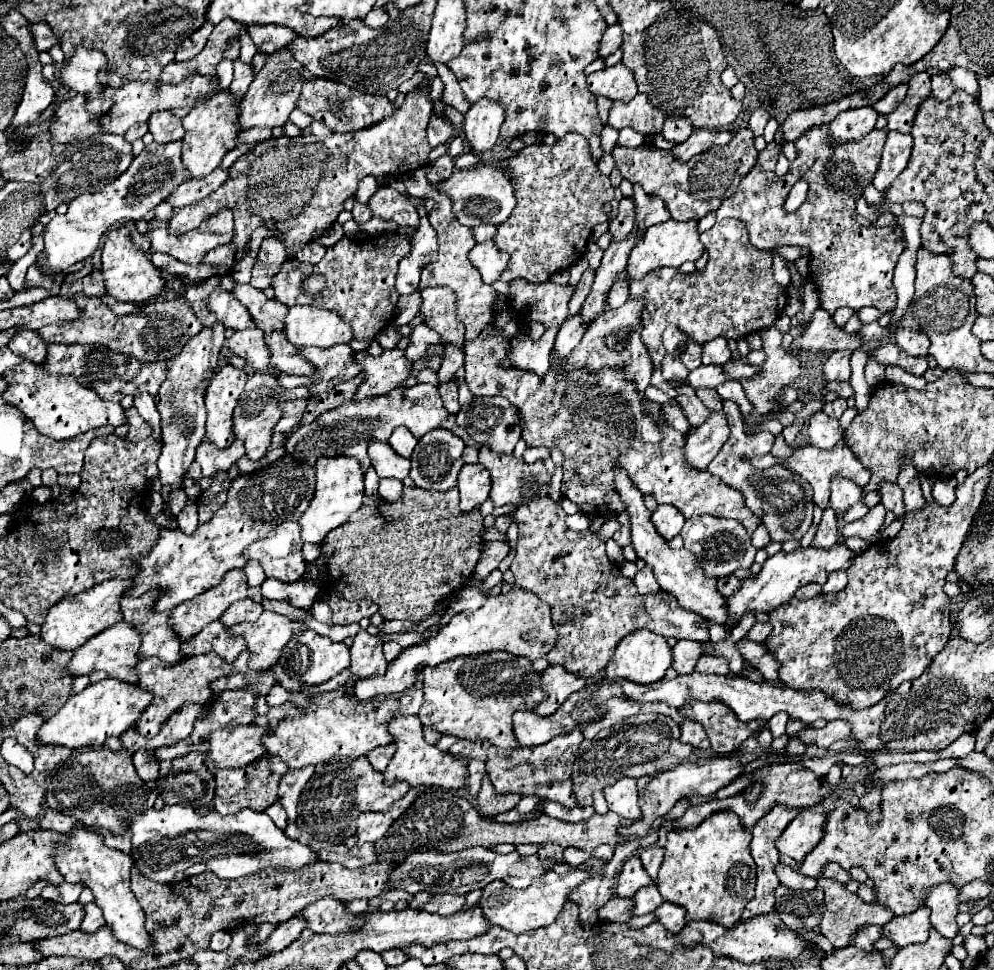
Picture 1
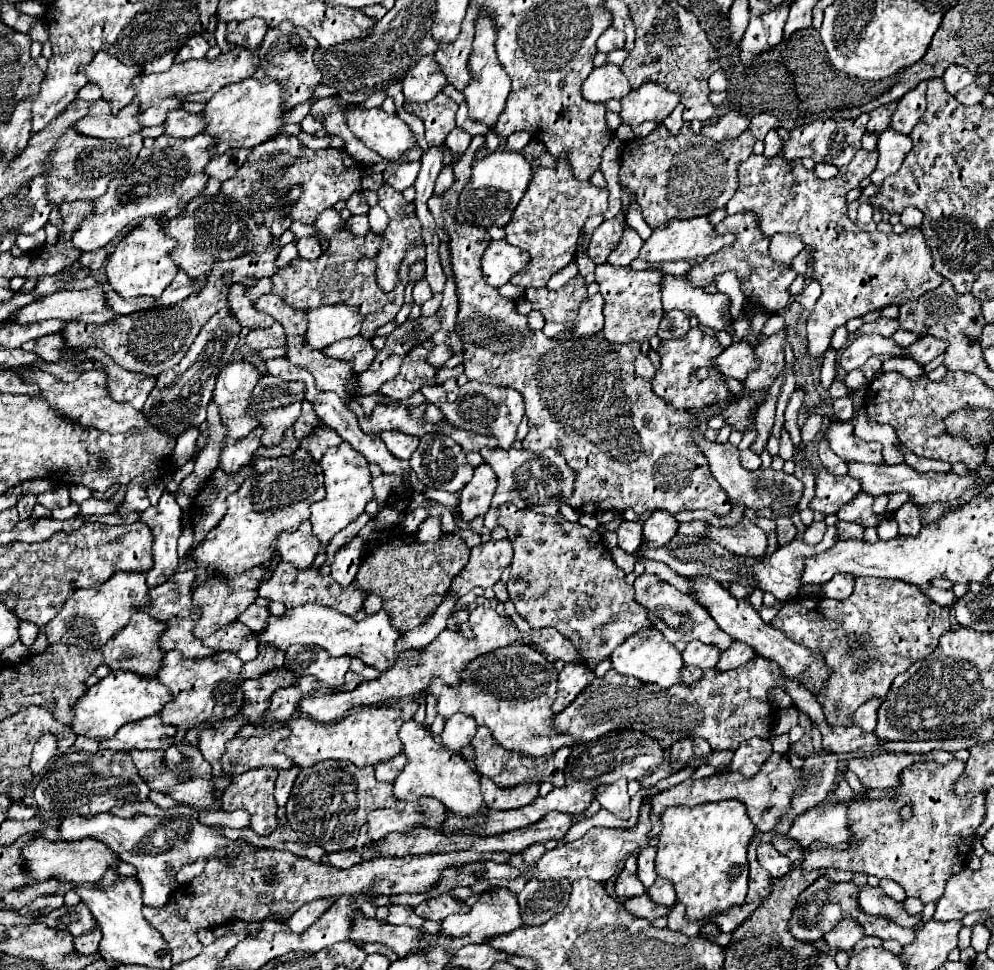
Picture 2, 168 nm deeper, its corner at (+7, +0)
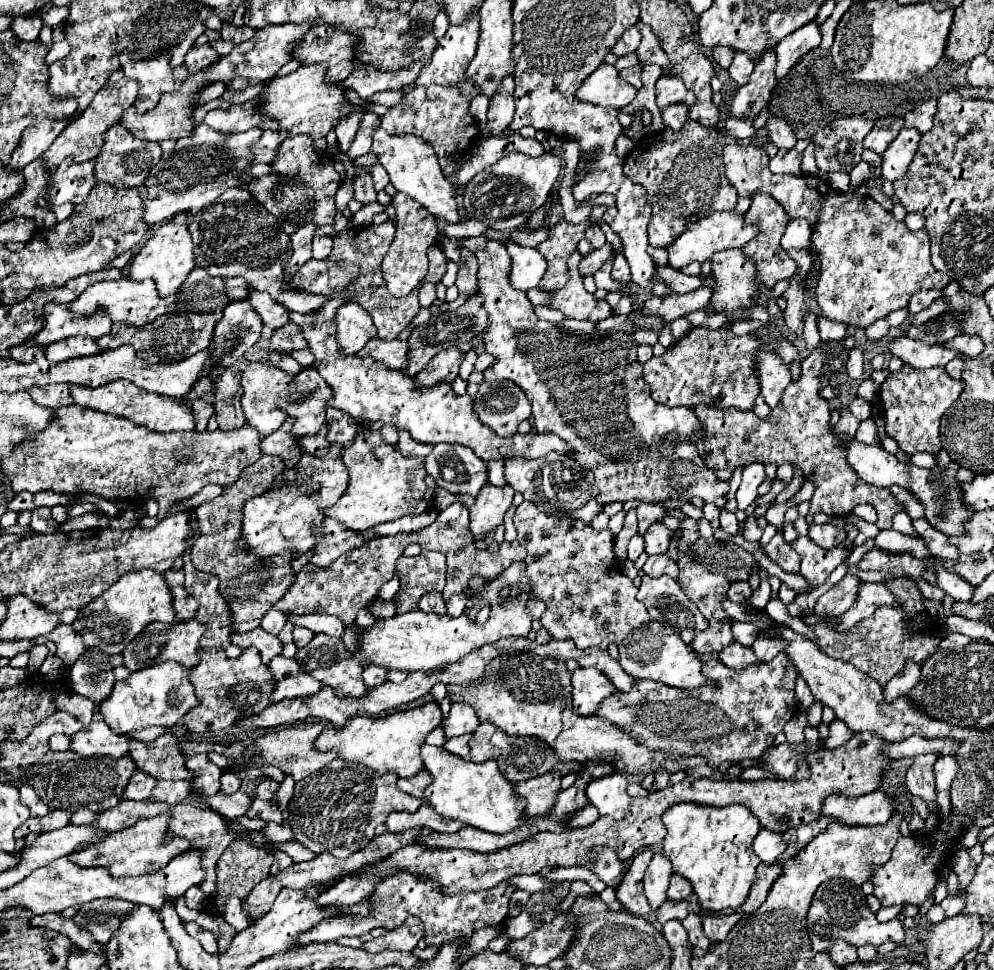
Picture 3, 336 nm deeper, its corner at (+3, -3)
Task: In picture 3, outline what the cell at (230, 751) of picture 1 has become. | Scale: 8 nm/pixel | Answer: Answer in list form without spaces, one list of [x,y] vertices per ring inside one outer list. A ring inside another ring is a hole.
[[[305,720],[299,724],[291,724],[289,728],[279,728],[257,740],[257,754],[261,754],[263,762],[277,766],[285,774],[293,776],[293,780],[303,780],[305,776],[321,770],[325,764],[329,764],[331,760],[337,758],[335,752],[321,752],[315,748],[315,740],[321,736],[325,726],[329,726],[329,724],[325,724],[323,720],[317,720],[317,722]]]

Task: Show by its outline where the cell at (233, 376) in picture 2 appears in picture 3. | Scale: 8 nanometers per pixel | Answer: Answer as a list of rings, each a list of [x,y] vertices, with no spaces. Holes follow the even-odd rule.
[[[255,362],[255,364],[249,364],[247,370],[243,372],[243,398],[241,398],[241,404],[243,404],[243,410],[245,410],[245,416],[247,416],[247,424],[251,424],[253,428],[259,430],[259,434],[267,436],[267,434],[273,434],[275,430],[279,430],[283,426],[283,422],[289,418],[285,410],[281,410],[277,406],[277,400],[281,396],[281,392],[289,386],[289,382],[295,378],[295,374],[289,374],[289,372],[283,372],[275,366],[269,366],[269,364],[263,364],[263,362]]]

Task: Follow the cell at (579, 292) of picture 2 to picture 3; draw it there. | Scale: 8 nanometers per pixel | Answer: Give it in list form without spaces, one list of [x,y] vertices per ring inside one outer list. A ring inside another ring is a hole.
[[[571,268],[571,278],[567,280],[567,284],[553,292],[551,308],[565,312],[569,318],[591,322],[605,320],[613,314],[607,300],[597,300],[583,288],[583,278],[579,276],[577,268]]]

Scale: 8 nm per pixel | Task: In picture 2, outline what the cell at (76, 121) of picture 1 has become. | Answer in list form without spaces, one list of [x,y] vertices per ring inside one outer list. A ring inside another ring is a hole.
[[[103,99],[91,101],[89,113],[79,119],[73,129],[79,135],[99,137],[99,139],[121,139],[133,135],[141,129],[139,125],[139,111],[135,103],[119,109],[119,113],[111,113],[111,105]]]

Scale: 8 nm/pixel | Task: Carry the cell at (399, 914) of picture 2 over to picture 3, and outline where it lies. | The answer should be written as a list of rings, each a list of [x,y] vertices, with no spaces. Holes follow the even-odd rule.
[[[407,918],[407,922],[399,928],[387,930],[383,936],[363,942],[361,948],[369,952],[383,952],[383,950],[413,950],[417,946],[415,936],[423,938],[423,924],[419,918]]]

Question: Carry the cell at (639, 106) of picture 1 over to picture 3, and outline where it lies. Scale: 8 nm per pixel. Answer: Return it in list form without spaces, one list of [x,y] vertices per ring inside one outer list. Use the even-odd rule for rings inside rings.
[[[661,76],[655,84],[657,90],[657,106],[659,110],[665,110],[667,106],[675,104],[675,102],[683,102],[687,106],[695,104],[695,94],[691,90],[685,88],[683,80],[679,80],[677,76]]]

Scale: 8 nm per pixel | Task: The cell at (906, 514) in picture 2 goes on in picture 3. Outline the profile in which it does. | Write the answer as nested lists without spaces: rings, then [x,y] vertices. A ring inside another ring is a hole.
[[[925,518],[913,520],[913,526],[919,532],[919,536],[923,538],[923,542],[927,544],[927,548],[931,550],[931,554],[935,554],[937,558],[947,558],[951,562],[957,562],[957,558],[959,558],[957,546],[953,546],[945,534],[935,530]]]

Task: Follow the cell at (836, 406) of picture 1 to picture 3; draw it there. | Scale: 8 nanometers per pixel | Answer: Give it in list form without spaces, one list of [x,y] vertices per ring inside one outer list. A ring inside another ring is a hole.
[[[855,398],[855,400],[849,404],[849,410],[851,410],[853,416],[859,418],[859,420],[871,418],[871,404],[869,404],[867,400],[863,400],[863,398]]]

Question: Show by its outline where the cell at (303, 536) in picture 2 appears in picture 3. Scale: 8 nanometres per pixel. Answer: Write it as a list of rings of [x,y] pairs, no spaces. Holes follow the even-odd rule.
[[[325,518],[323,528],[325,528],[323,542],[319,542],[319,546],[313,550],[315,556],[311,558],[315,566],[329,566],[333,560],[343,556],[345,552],[355,550],[365,544],[363,534],[357,534],[355,530],[347,528],[335,518]]]

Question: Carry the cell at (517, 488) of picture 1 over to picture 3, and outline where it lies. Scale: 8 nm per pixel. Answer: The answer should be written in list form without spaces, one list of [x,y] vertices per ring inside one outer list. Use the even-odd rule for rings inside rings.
[[[547,454],[537,460],[523,460],[523,458],[507,458],[505,460],[505,480],[513,486],[515,492],[521,492],[525,500],[537,504],[545,514],[555,516],[571,516],[585,522],[591,522],[603,506],[597,502],[595,490],[595,476],[591,470],[583,468],[569,456],[561,454]]]

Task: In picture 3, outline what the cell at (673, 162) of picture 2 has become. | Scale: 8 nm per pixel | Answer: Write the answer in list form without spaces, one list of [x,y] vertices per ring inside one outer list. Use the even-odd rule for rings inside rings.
[[[687,118],[681,130],[665,128],[643,136],[625,158],[623,172],[631,182],[641,184],[653,208],[649,222],[649,244],[667,248],[689,222],[697,222],[715,210],[733,210],[737,192],[723,174],[723,146],[731,140],[719,136],[715,130]]]

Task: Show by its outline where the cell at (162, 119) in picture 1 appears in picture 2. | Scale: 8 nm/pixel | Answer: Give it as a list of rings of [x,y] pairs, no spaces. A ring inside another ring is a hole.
[[[181,109],[169,111],[167,119],[163,123],[163,129],[167,137],[195,137],[199,135],[199,113],[187,113]]]

